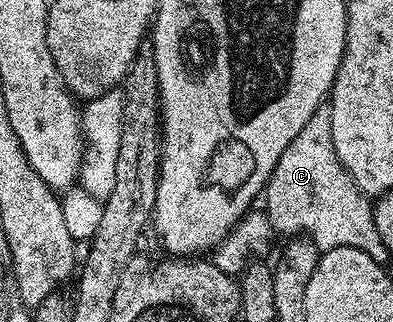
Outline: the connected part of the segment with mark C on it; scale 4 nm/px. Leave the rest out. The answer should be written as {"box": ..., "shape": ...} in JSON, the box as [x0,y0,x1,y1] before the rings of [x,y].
{"box":[265,107,377,253],"shape":[[[326,107],[318,108],[309,118],[309,122],[305,122],[301,134],[297,134],[297,138],[293,138],[293,142],[289,142],[289,146],[285,146],[285,154],[281,154],[273,174],[267,180],[266,196],[265,211],[272,229],[276,233],[284,232],[284,237],[287,238],[295,238],[302,233],[319,249],[320,253],[341,246],[353,246],[362,252],[368,251],[367,232],[369,236],[377,230],[372,201],[360,192],[359,187],[353,182],[353,178],[341,166],[341,162],[333,150],[331,113]]]}

